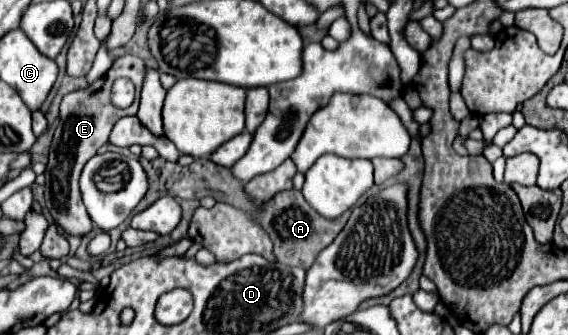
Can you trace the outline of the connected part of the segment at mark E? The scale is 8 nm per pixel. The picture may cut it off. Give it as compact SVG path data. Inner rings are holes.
M125 55L119 57L111 69L99 77L93 85L89 85L83 91L75 91L63 97L61 101L61 115L59 115L59 125L55 129L53 135L53 143L51 143L51 153L49 153L49 163L47 163L47 183L45 183L45 209L51 213L55 225L65 233L65 235L77 235L83 237L93 229L93 223L85 211L85 205L81 201L79 195L79 175L83 165L97 153L97 149L101 145L107 143L109 133L113 129L113 125L127 115L137 115L137 107L139 107L139 93L143 87L143 79L145 79L145 63L139 57L133 55ZM119 77L127 77L133 81L135 89L137 89L137 97L135 103L127 109L117 109L111 103L111 85L115 79Z

